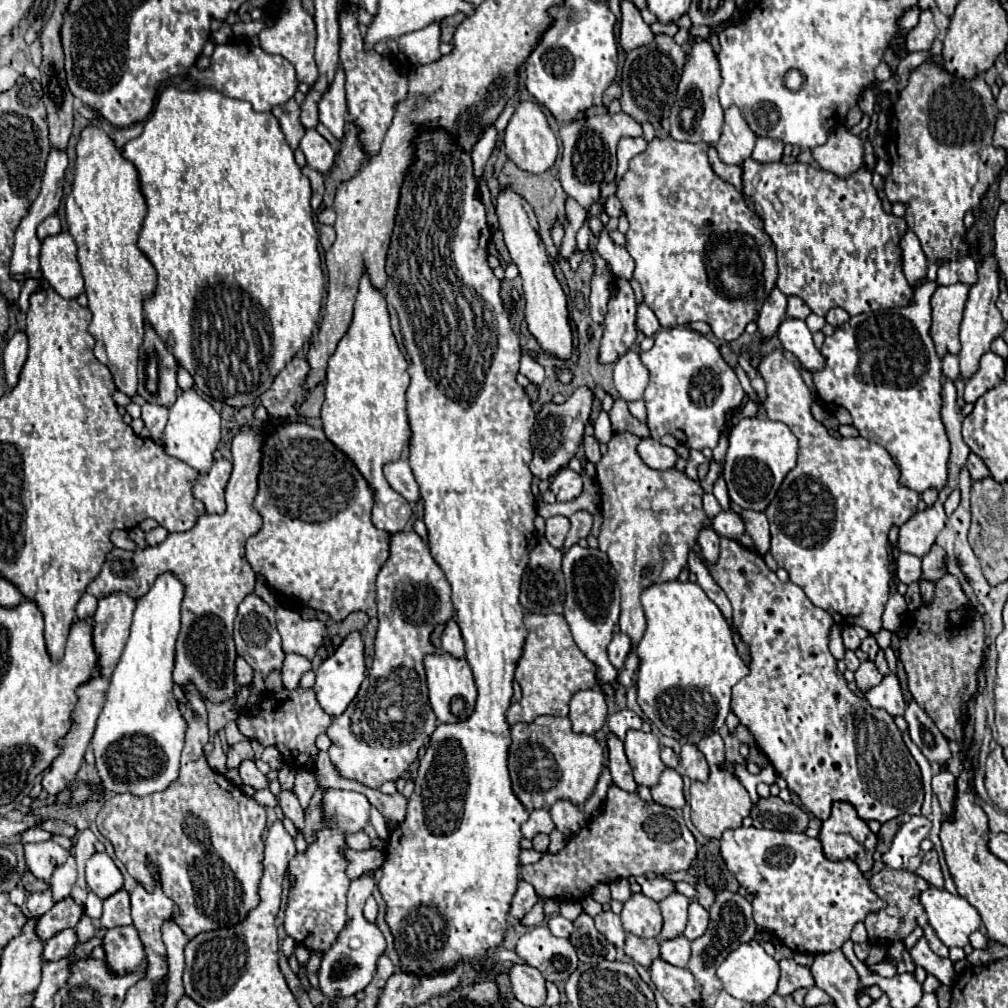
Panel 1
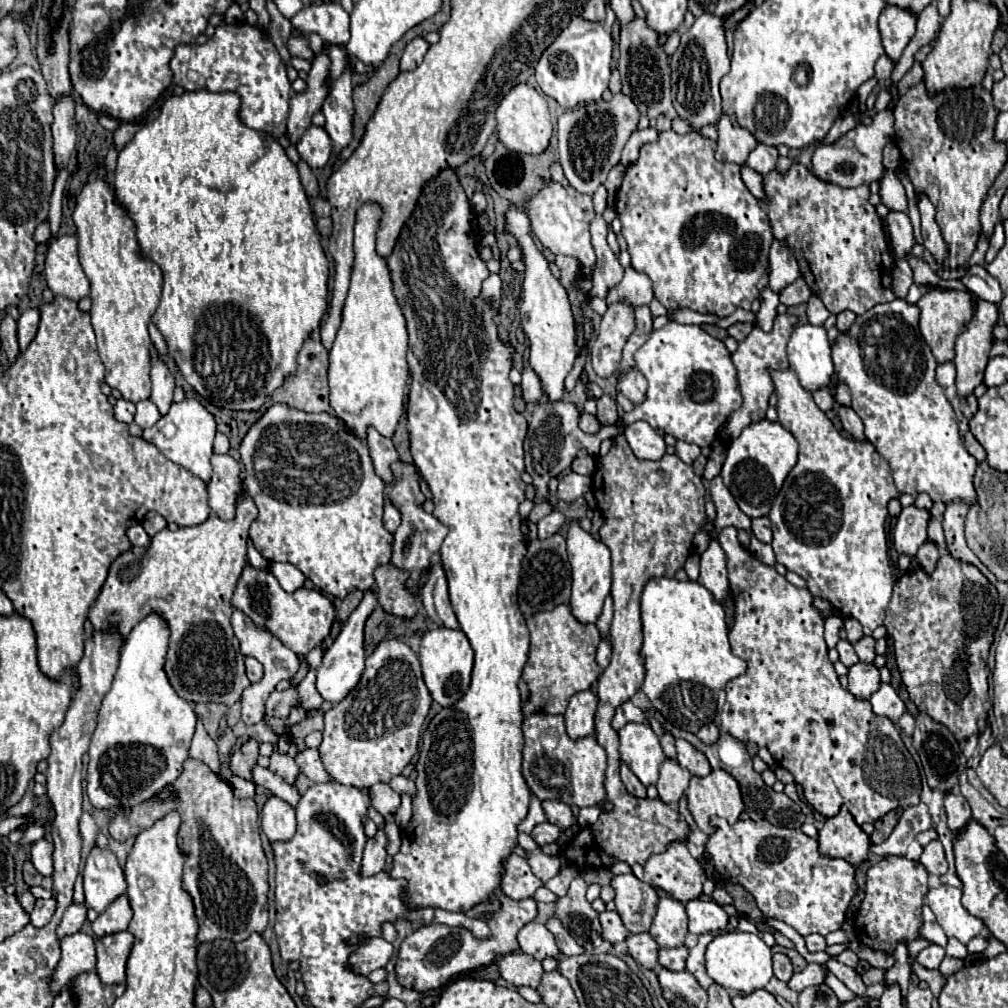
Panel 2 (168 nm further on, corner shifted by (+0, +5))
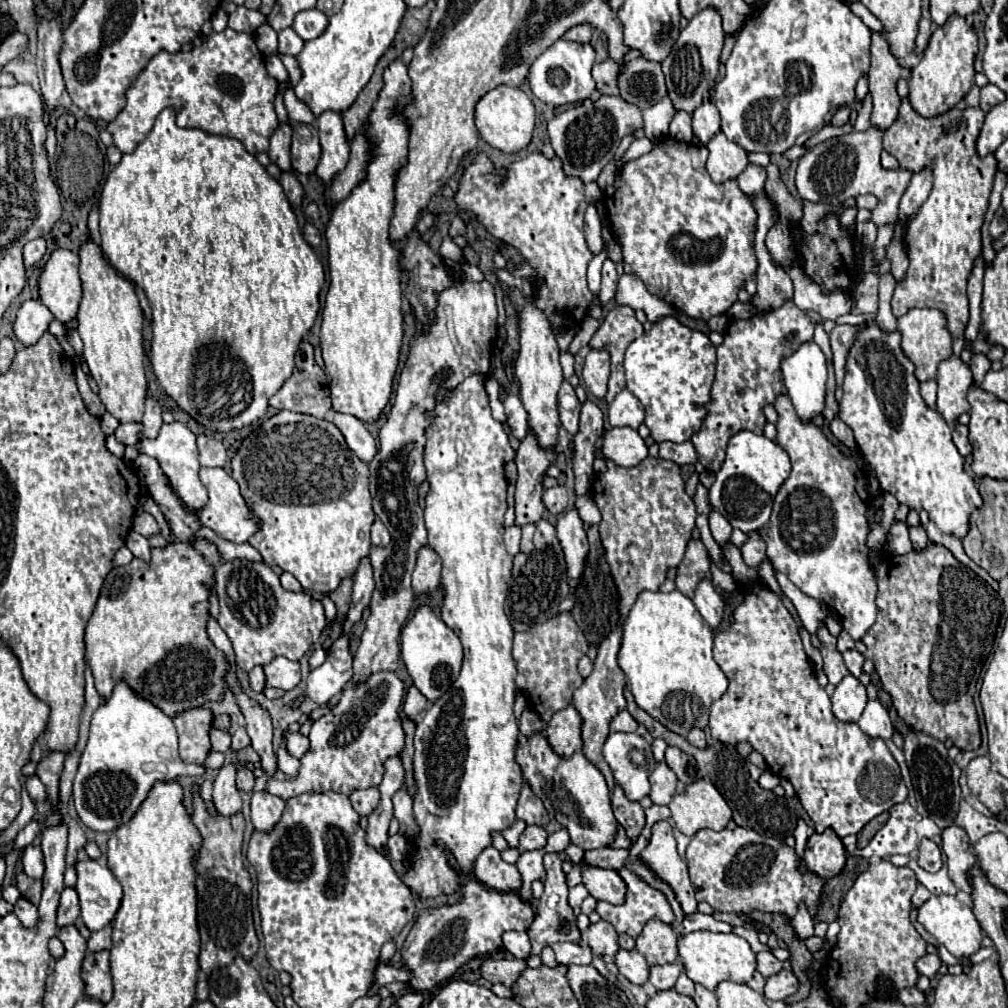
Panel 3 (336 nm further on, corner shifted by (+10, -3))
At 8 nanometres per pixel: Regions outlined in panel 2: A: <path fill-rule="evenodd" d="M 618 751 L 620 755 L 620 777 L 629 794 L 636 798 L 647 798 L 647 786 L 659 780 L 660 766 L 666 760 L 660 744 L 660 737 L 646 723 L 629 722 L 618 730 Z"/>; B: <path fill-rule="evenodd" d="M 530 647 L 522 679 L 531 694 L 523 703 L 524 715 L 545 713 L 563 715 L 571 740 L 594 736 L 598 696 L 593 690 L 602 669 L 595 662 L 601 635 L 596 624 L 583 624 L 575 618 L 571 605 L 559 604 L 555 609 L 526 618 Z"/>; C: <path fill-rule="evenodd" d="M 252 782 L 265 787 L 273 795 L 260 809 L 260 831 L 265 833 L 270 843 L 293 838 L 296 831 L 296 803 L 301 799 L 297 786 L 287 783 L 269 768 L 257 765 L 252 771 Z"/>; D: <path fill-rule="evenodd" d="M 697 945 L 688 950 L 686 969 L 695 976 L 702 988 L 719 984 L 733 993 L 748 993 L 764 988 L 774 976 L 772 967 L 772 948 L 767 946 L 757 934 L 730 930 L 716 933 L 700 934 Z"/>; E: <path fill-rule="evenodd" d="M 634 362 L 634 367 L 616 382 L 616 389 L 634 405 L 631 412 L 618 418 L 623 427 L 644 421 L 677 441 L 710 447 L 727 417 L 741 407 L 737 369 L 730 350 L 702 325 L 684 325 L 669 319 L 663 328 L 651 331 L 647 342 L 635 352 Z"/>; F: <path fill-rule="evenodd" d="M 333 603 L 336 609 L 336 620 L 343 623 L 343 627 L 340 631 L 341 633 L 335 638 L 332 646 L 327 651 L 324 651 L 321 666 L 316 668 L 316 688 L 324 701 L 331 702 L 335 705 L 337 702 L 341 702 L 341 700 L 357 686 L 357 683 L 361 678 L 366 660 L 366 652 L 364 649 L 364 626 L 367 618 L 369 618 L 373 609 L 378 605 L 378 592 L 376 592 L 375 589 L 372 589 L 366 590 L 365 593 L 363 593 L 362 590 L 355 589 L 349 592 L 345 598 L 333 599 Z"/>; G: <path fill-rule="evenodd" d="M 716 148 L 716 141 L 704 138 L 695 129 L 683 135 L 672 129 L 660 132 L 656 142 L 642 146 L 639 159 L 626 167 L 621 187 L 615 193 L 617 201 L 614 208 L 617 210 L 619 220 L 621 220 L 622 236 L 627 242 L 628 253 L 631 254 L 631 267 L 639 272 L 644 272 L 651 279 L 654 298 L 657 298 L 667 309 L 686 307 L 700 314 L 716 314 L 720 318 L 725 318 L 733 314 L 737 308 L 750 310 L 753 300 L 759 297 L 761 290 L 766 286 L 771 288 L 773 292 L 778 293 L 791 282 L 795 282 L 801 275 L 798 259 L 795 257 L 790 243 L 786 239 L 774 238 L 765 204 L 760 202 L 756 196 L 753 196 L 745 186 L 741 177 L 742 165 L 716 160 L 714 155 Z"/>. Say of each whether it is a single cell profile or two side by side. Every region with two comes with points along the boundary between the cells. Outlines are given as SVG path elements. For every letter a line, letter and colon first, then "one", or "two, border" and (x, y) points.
A: two, border (621, 761), (633, 774), (645, 787)
B: two, border (592, 689), (589, 688), (577, 692), (568, 701), (565, 711), (561, 714)
C: two, border (273, 795), (281, 797), (295, 807)
D: two, border (716, 934), (706, 944), (704, 952), (706, 974), (714, 982)
E: two, border (634, 366), (647, 382), (645, 398), (634, 407)
F: two, border (364, 593), (353, 609), (343, 624)
G: two, border (774, 238), (768, 252), (768, 285)

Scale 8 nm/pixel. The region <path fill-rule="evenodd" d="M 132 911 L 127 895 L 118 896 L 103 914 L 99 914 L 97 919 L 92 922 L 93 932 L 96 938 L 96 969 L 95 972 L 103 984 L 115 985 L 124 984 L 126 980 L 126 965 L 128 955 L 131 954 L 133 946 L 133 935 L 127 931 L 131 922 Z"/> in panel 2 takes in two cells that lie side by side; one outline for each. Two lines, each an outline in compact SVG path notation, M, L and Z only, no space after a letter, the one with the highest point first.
M127 895L118 896L107 910L99 914L92 922L93 932L96 937L106 937L108 934L127 931L131 917L131 905L129 905Z
M126 931L94 939L95 972L103 984L124 984L128 955L131 954L133 941L133 935Z

